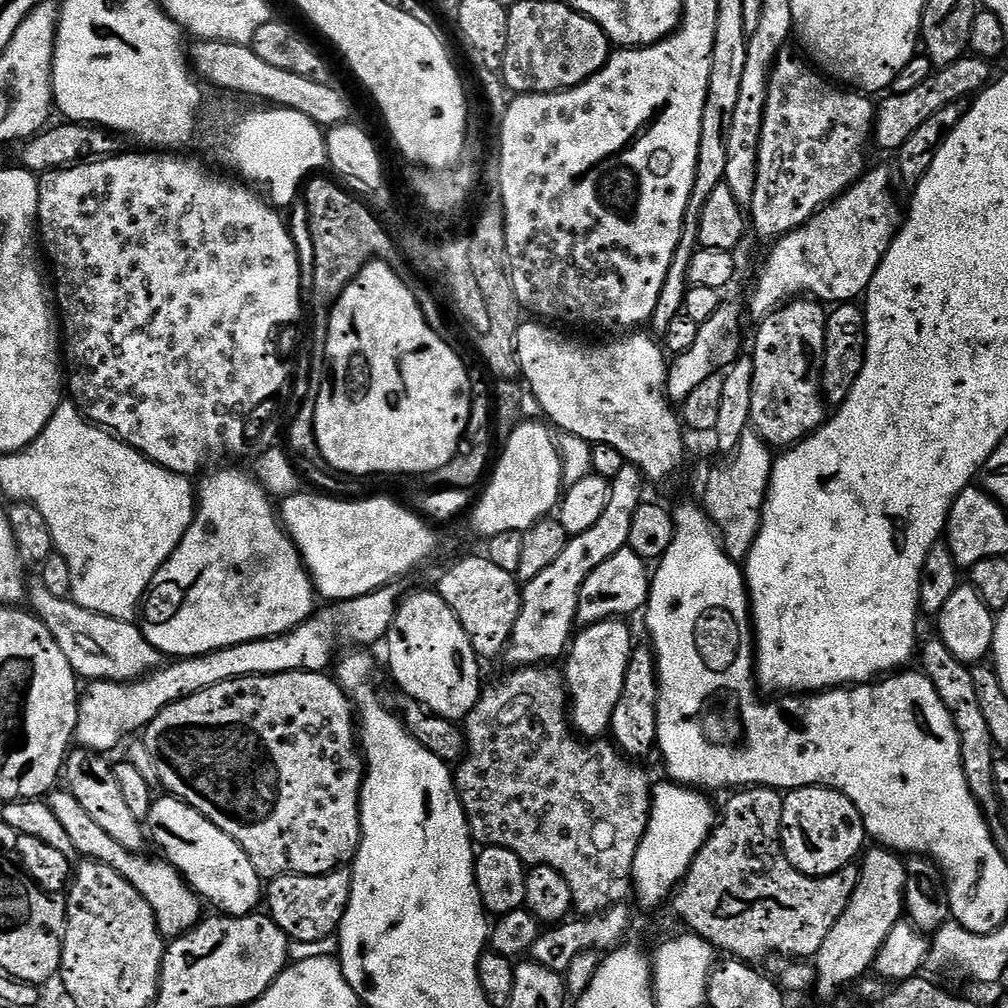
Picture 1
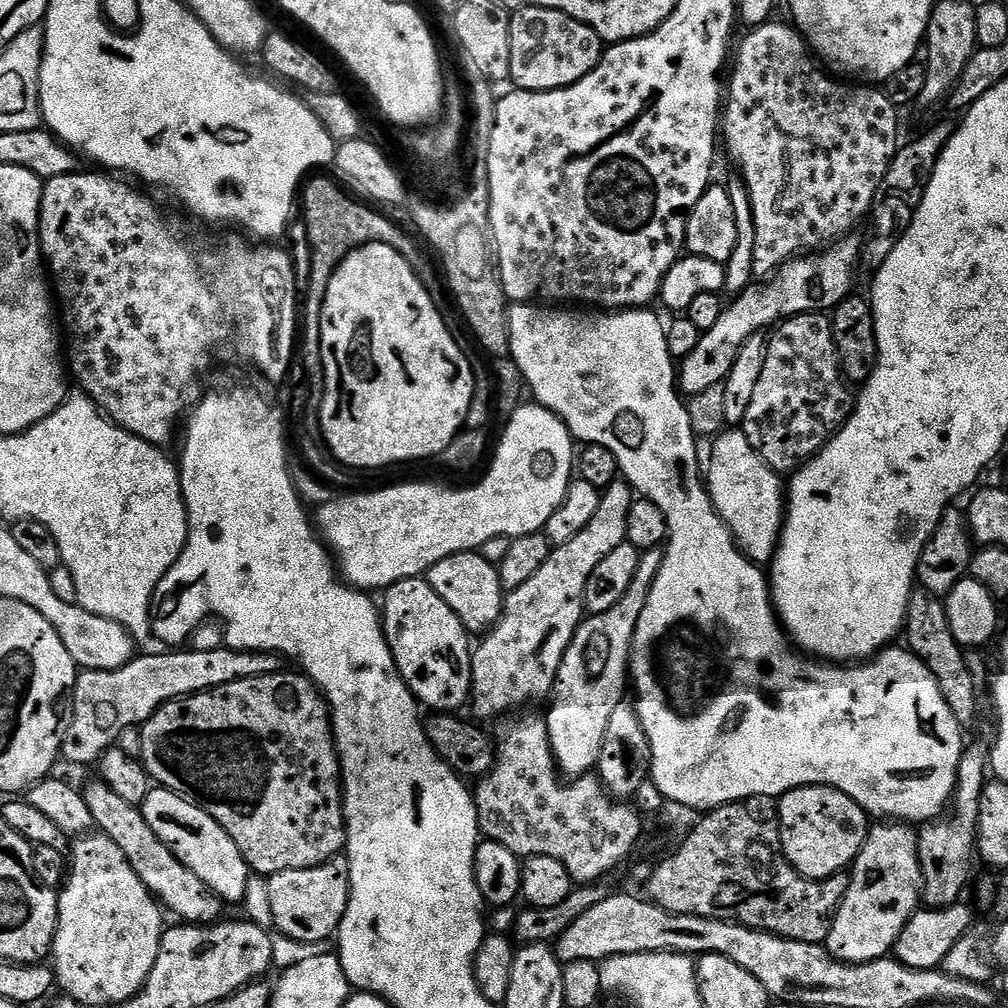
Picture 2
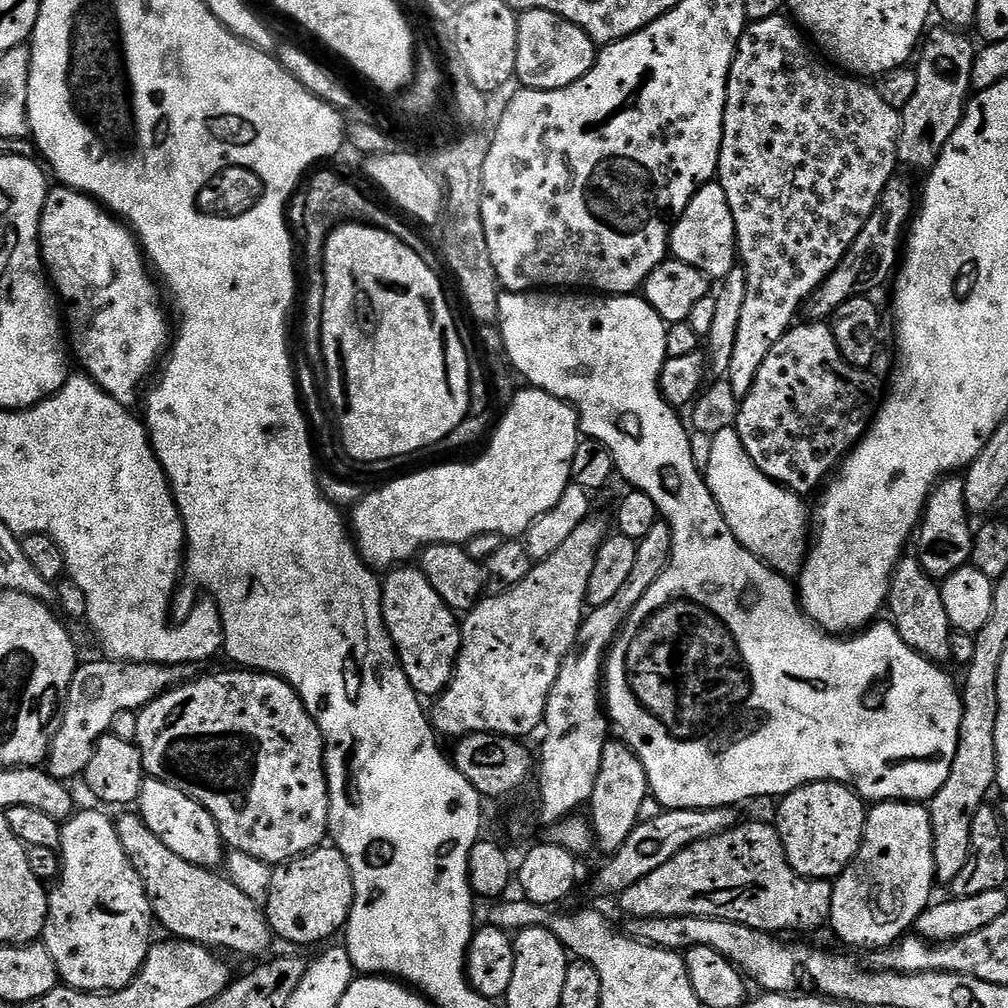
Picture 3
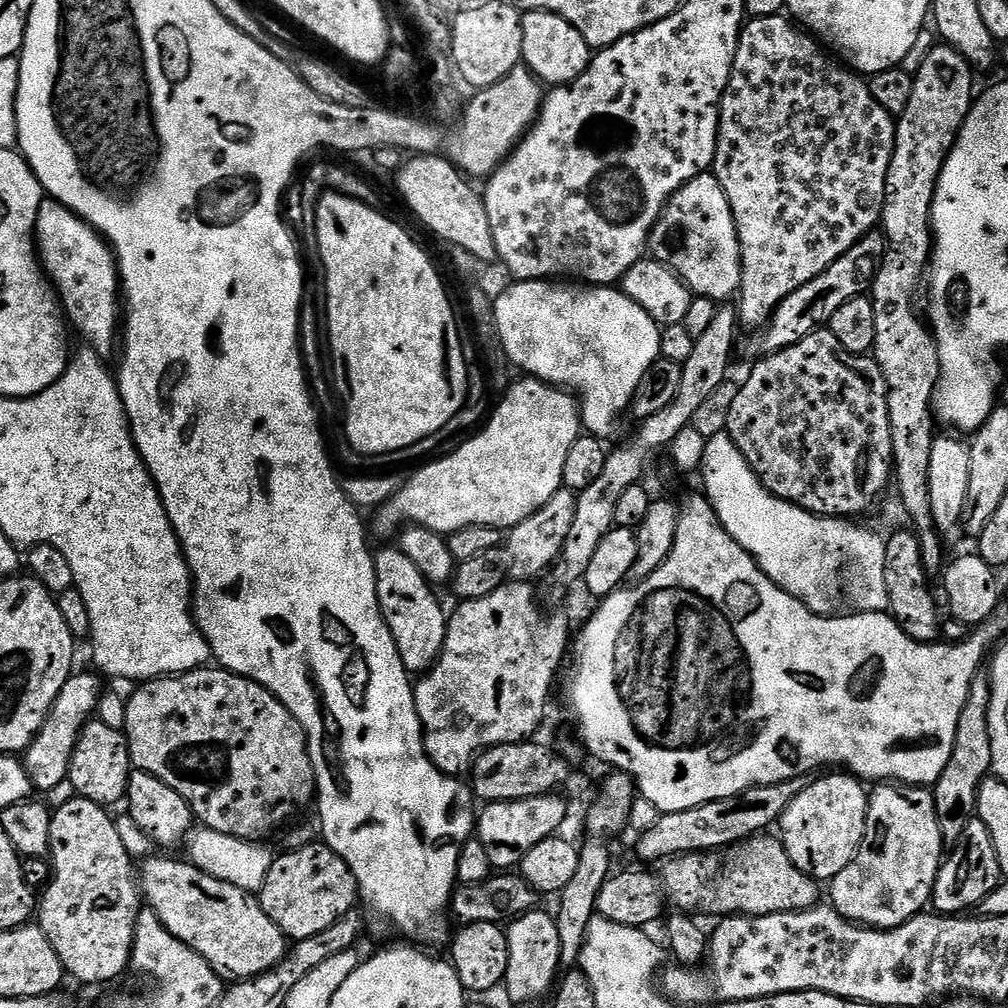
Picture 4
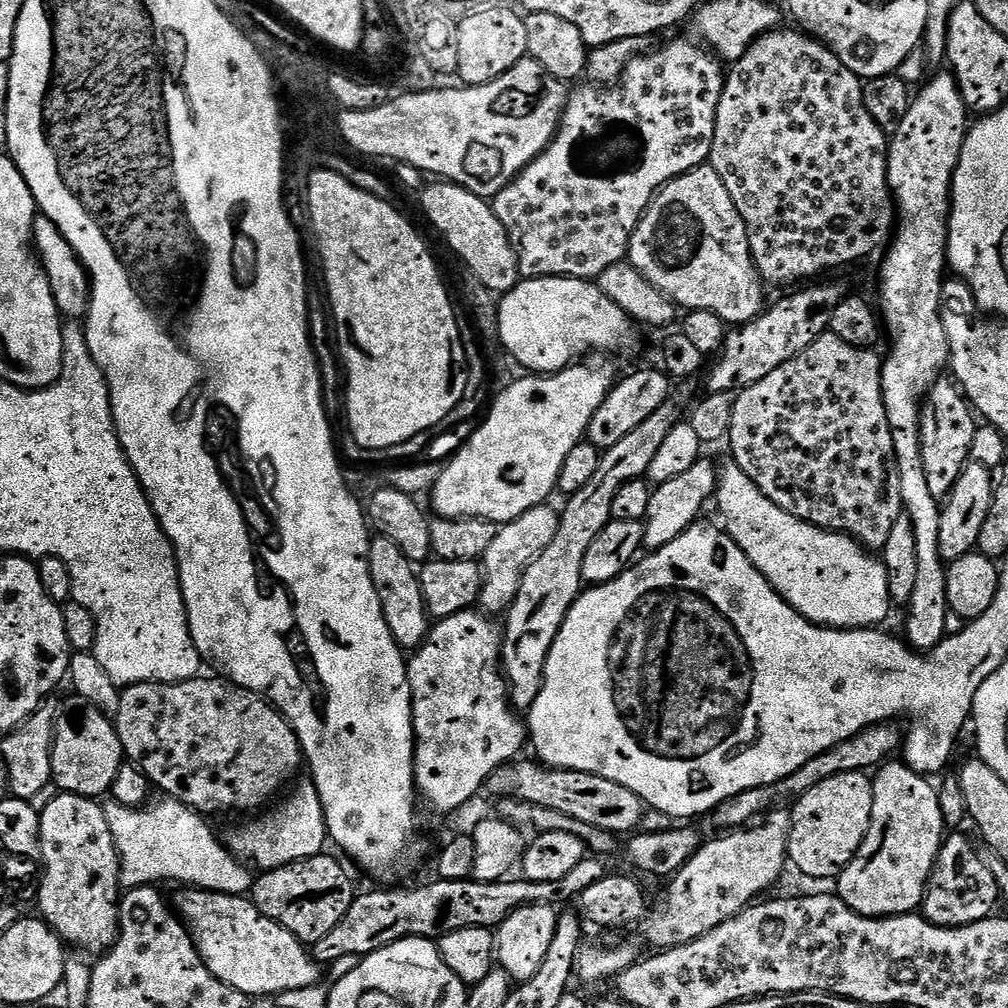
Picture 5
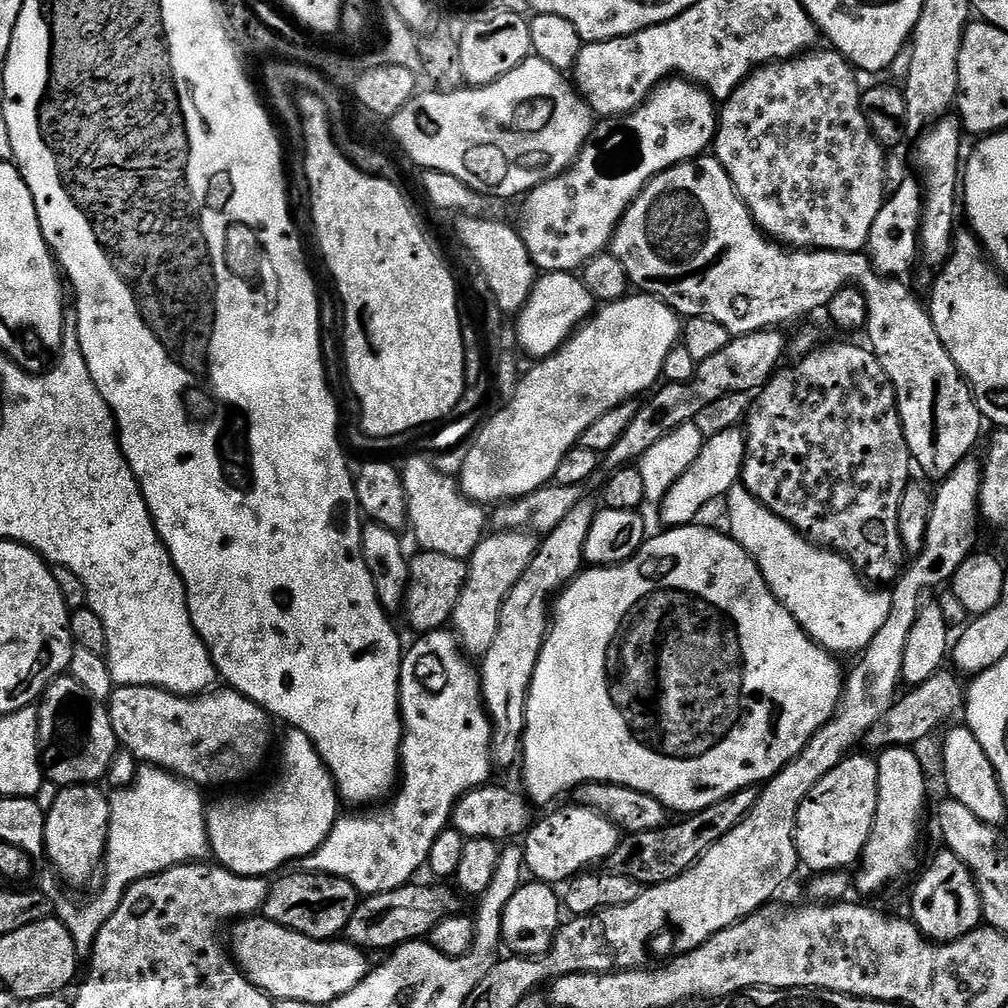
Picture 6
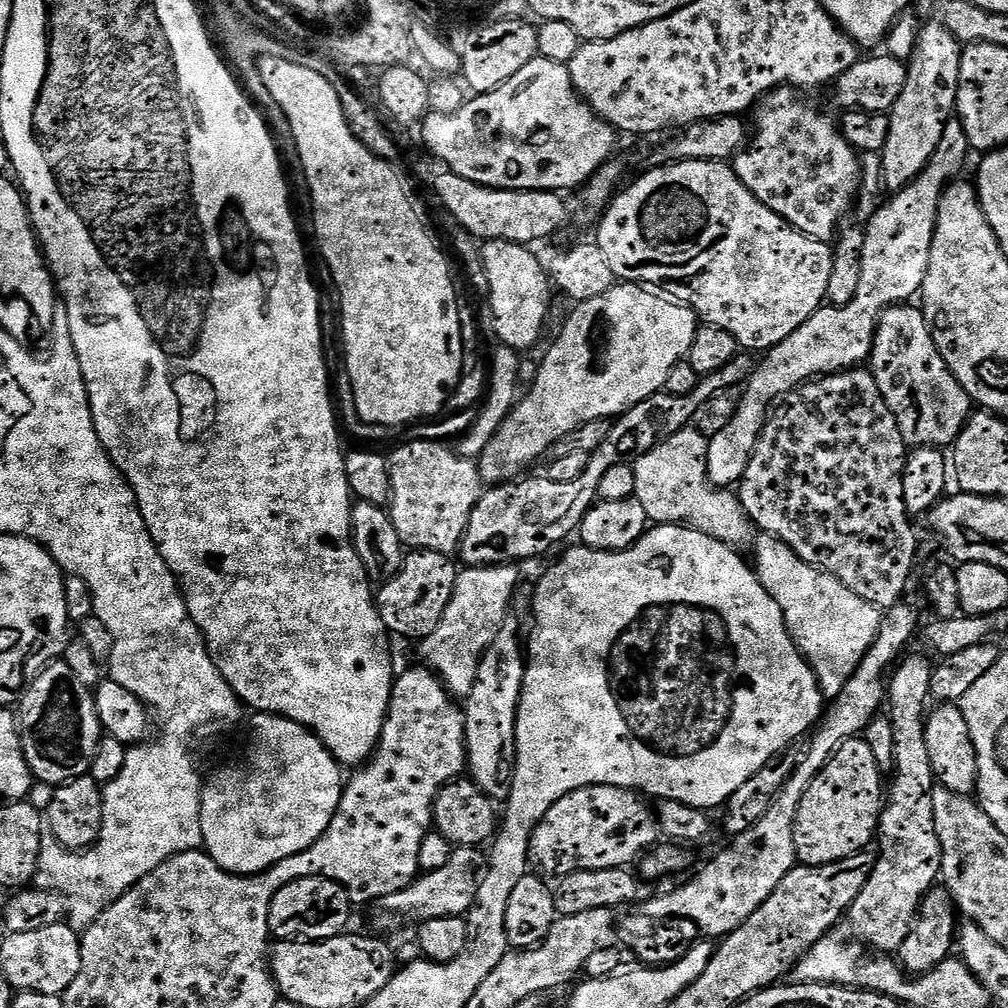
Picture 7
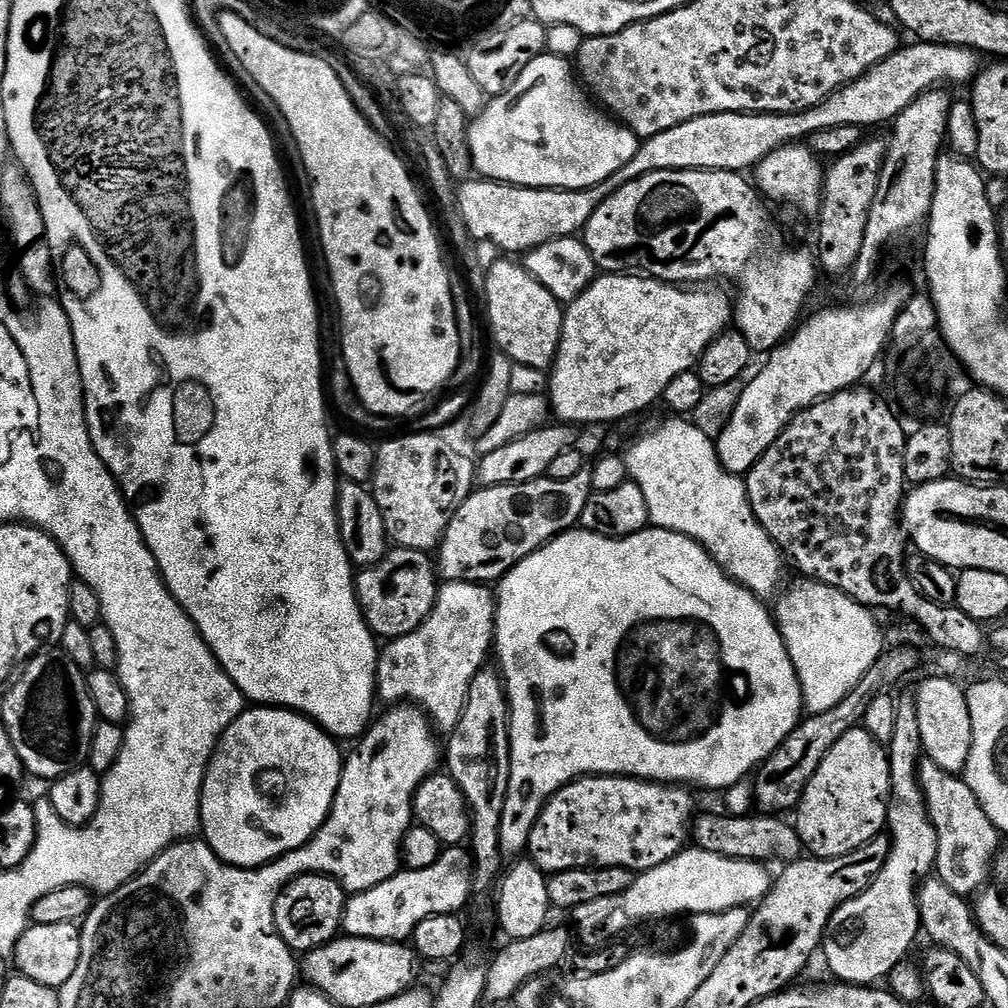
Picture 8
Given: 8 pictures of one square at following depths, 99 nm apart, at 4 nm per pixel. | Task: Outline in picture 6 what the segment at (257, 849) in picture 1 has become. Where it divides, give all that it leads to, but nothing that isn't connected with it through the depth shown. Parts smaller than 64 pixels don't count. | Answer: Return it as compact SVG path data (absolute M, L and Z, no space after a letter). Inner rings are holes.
M125 684L113 687L106 707L117 745L123 751L193 786L236 784L254 775L263 766L272 744L273 721L268 713L227 686L199 696L175 696L164 688Z

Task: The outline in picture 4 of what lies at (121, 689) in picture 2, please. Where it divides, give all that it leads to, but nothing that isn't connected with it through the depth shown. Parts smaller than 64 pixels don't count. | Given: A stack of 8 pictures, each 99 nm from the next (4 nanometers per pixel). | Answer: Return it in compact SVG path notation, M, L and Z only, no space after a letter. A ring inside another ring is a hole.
M77 671L68 677L66 686L58 694L54 706L50 710L48 720L38 730L33 738L32 745L23 753L22 763L32 780L33 789L48 792L51 788L62 785L68 778L68 767L74 754L76 739L80 736L80 730L88 723L90 717L100 705L102 687L88 672Z

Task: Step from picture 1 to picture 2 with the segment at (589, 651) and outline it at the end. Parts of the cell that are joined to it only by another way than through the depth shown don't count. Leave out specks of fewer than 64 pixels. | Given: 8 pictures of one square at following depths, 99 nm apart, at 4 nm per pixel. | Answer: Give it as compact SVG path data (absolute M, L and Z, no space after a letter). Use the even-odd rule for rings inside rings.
M646 548L641 551L638 570L630 588L610 610L593 612L580 621L576 628L570 646L565 650L562 666L558 666L556 683L552 685L550 701L552 705L546 711L548 722L548 737L552 753L556 759L556 766L565 777L575 778L587 776L595 769L598 754L602 754L602 738L606 738L606 725L610 723L610 714L614 706L618 706L625 699L624 683L629 683L628 656L632 653L632 639L634 630L638 626L638 618L642 618L642 610L646 610L646 598L650 598L650 590L658 578L658 570L662 570L664 548Z

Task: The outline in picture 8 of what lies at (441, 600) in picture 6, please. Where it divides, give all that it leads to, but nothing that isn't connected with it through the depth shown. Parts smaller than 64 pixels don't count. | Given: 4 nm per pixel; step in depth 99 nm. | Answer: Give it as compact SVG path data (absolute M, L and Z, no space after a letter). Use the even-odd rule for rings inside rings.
M393 547L372 568L363 569L355 577L356 597L368 629L377 638L391 642L410 634L426 622L436 605L438 569L427 552Z

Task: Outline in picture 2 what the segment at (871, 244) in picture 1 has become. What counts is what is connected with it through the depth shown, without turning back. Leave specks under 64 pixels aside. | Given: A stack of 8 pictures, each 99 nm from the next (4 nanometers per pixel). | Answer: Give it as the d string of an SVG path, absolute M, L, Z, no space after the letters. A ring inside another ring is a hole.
M856 234L842 236L815 254L788 261L771 278L760 283L753 282L737 296L731 297L718 323L703 332L698 346L694 346L686 359L679 361L679 391L691 398L702 394L702 390L710 390L710 386L723 384L744 343L751 336L761 333L762 328L771 329L790 316L799 316L801 312L831 313L847 296L853 295L852 283L856 280L861 251L861 237L856 237Z

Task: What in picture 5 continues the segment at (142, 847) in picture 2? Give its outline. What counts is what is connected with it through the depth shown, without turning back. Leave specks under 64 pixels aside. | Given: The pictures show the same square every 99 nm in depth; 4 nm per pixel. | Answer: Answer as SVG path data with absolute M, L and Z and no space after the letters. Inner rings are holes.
M184 886L174 899L174 908L196 941L208 969L226 986L242 995L275 998L286 990L302 990L321 979L321 965L315 963L304 941L278 926L244 896L207 892Z

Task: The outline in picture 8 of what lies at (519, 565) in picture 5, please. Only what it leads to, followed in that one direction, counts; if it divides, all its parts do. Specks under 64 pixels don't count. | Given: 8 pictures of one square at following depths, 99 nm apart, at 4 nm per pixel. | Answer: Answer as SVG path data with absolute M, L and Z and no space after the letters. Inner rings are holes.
M444 582L439 585L436 594L436 605L434 610L426 618L426 622L422 622L422 626L418 626L418 630L414 630L410 634L400 636L396 640L385 643L380 652L380 661L376 664L376 690L381 701L385 700L385 705L396 706L401 702L407 702L420 709L429 721L437 729L440 728L444 734L450 734L458 726L458 718L462 718L462 710L466 706L466 698L470 690L470 682L479 674L480 669L485 667L487 658L494 648L494 633L496 630L496 598L491 587L483 584L471 584L470 582Z

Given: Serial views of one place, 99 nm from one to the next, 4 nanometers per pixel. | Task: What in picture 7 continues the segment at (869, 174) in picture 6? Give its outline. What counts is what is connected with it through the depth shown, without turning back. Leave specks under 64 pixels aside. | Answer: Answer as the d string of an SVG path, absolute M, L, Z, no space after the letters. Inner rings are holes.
M791 86L776 88L755 105L756 137L749 139L731 161L736 176L758 202L778 214L790 226L815 240L832 242L837 239L840 219L852 208L852 199L860 192L861 153L844 137L841 125L836 125L824 112L803 100Z

